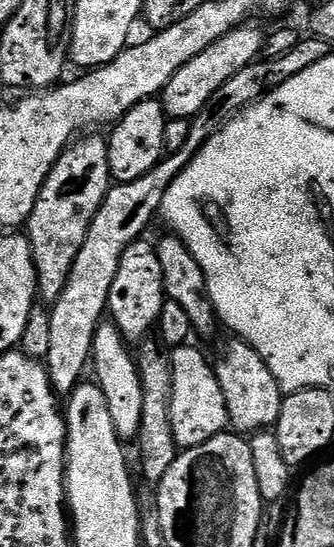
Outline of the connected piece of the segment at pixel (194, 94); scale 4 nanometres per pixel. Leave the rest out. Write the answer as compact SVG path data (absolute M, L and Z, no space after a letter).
M247 23L241 25L239 29L232 30L216 43L212 43L208 51L200 51L196 59L184 63L184 67L180 67L176 75L172 75L172 79L163 87L160 94L162 108L166 110L167 118L189 119L194 117L196 111L200 111L200 107L208 103L208 98L214 92L220 91L220 86L228 83L228 79L232 79L236 71L240 71L240 67L248 67L252 62L259 60L264 33L253 29L254 27L253 24Z

